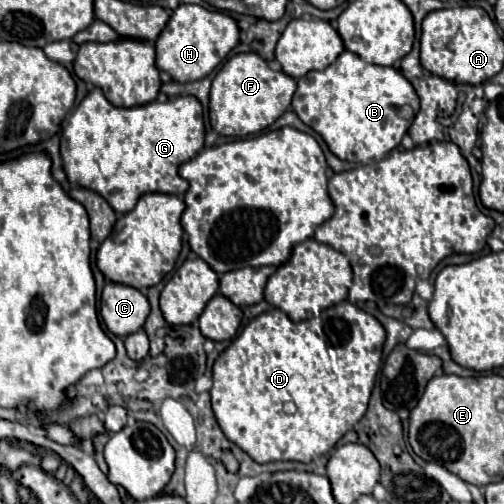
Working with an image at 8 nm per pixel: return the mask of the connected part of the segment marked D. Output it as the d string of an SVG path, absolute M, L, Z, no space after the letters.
M348 300L328 308L324 320L314 317L292 322L278 308L270 308L256 316L214 362L214 384L210 396L214 416L224 436L258 464L274 460L312 462L314 458L328 454L366 412L376 374L380 370L382 344L384 328L380 322Z

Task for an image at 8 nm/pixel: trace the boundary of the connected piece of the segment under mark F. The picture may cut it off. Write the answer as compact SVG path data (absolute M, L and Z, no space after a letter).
M254 52L236 54L220 68L210 88L210 126L222 136L244 138L262 132L278 120L288 108L296 92L296 80L284 72L268 68L266 60Z

